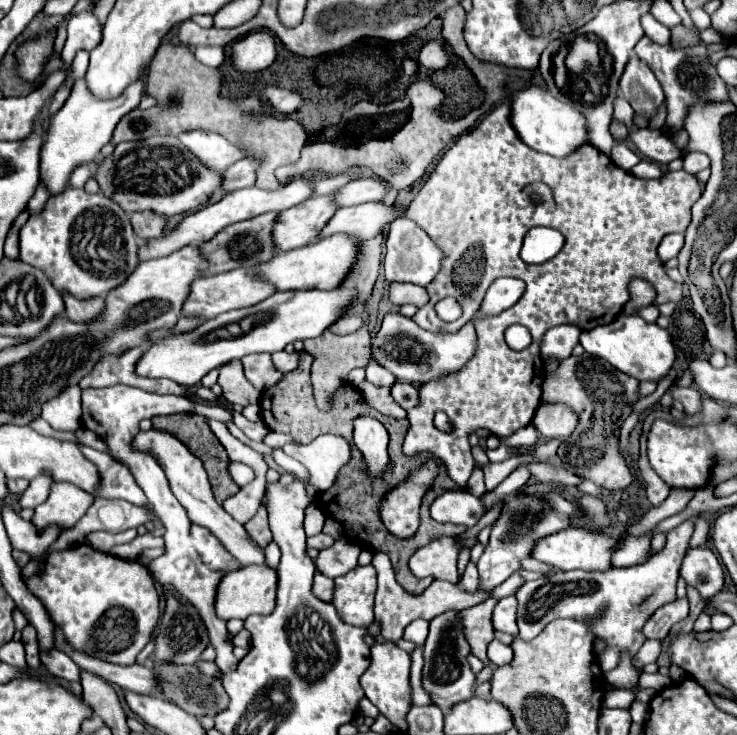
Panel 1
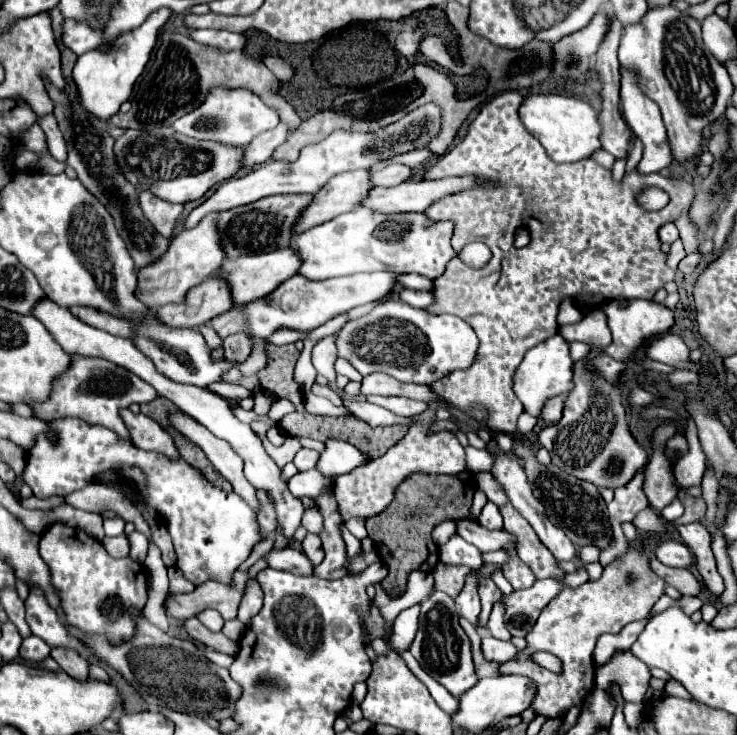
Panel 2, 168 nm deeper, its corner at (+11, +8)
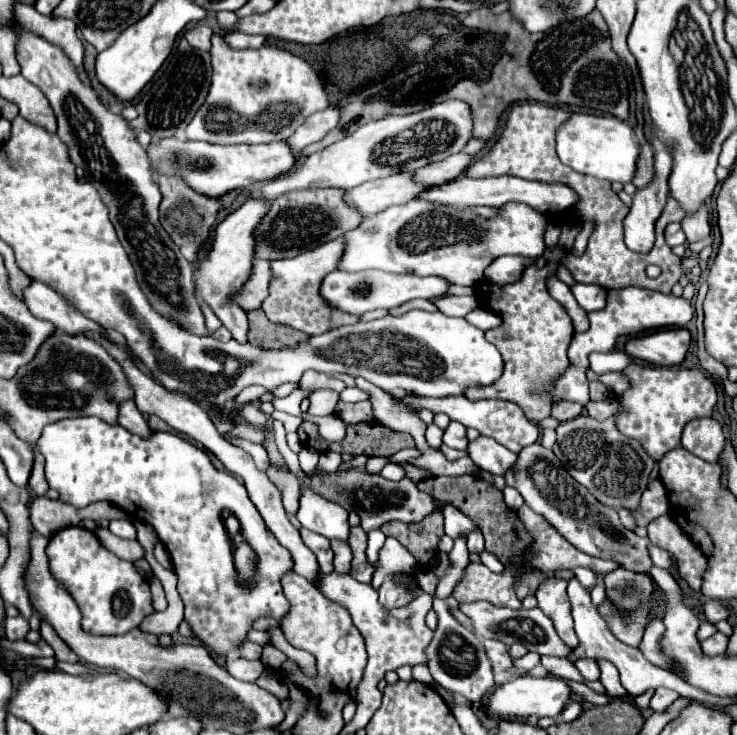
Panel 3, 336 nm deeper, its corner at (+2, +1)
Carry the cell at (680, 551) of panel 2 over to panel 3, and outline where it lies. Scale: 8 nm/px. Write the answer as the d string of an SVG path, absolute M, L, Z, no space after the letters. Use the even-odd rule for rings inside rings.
M650 545L650 557L652 557L654 565L658 565L658 567L662 567L662 569L670 569L670 567L674 565L674 559L670 557L670 553L664 551L664 549L660 549L660 547Z

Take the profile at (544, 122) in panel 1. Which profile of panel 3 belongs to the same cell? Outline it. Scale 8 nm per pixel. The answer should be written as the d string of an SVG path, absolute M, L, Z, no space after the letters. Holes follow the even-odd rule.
M572 113L556 131L556 153L560 161L572 167L578 173L594 175L606 181L632 181L636 157L638 157L638 141L634 131L624 121L614 115L584 115Z

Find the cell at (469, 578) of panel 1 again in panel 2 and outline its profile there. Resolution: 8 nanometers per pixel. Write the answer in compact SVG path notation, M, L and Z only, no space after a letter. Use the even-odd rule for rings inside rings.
M459 534L453 535L450 540L439 548L440 561L444 564L457 565L464 564L471 566L473 569L481 567L481 556L479 556L479 550L465 542Z

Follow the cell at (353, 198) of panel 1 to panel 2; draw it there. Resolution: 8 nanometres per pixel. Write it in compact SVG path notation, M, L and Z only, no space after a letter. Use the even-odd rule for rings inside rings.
M389 164L383 170L373 172L371 182L377 186L397 186L401 182L407 182L411 178L413 168L405 166L405 164Z

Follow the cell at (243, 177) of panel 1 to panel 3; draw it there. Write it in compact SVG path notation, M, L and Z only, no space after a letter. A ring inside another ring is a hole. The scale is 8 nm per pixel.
M328 107L328 109L324 109L324 111L318 111L318 113L314 113L314 115L310 115L310 117L294 131L294 135L290 135L290 137L286 139L288 147L298 153L298 151L304 149L306 145L320 141L330 129L336 127L338 117L340 117L340 107Z

